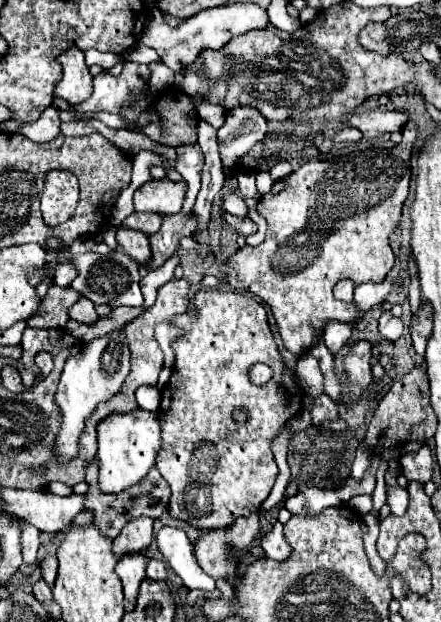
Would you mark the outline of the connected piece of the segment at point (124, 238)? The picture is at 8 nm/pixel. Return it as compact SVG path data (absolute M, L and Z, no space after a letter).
M121 227L121 229L117 229L117 241L119 241L121 251L127 253L129 257L133 257L133 259L139 263L141 275L145 275L145 273L147 273L145 265L147 265L147 261L151 259L147 235L143 235L143 233L135 231L135 229Z

